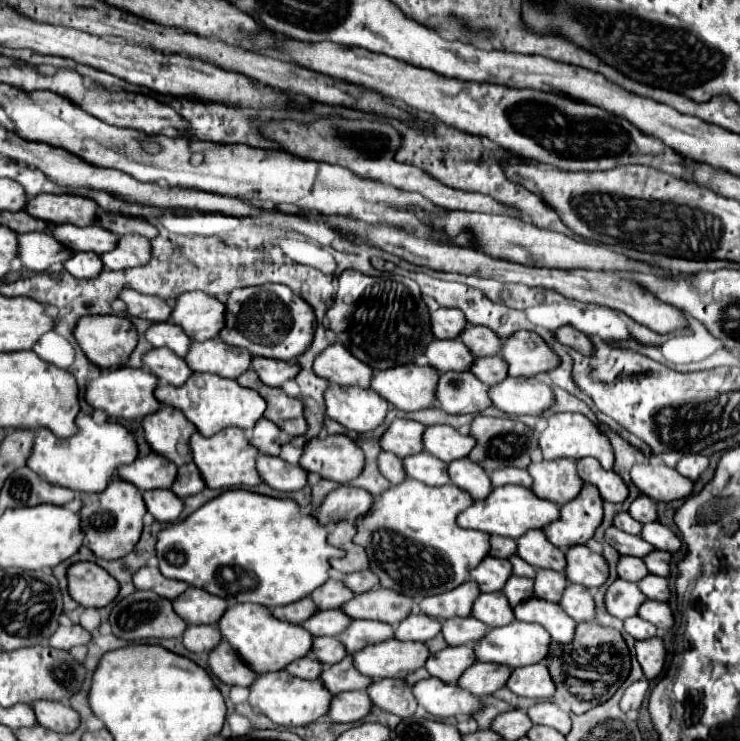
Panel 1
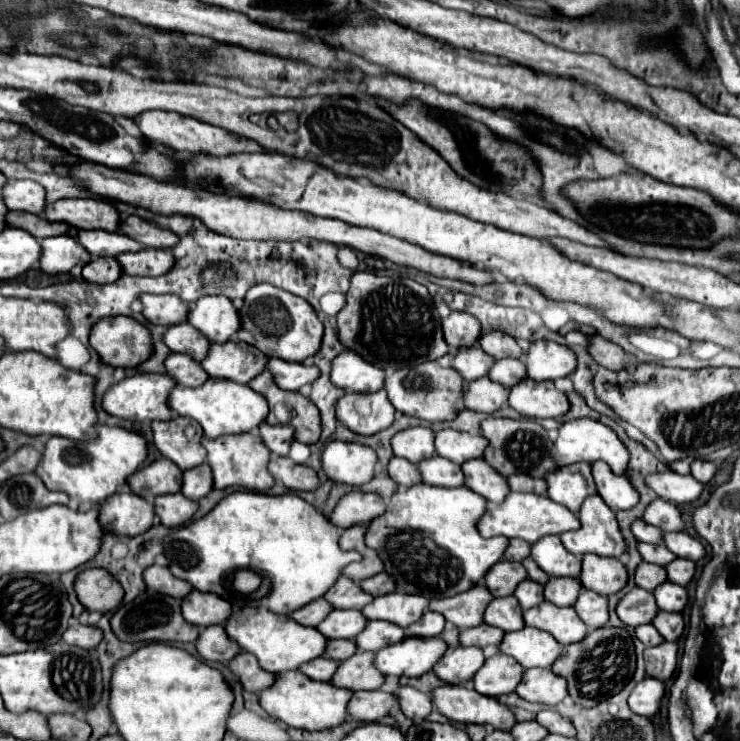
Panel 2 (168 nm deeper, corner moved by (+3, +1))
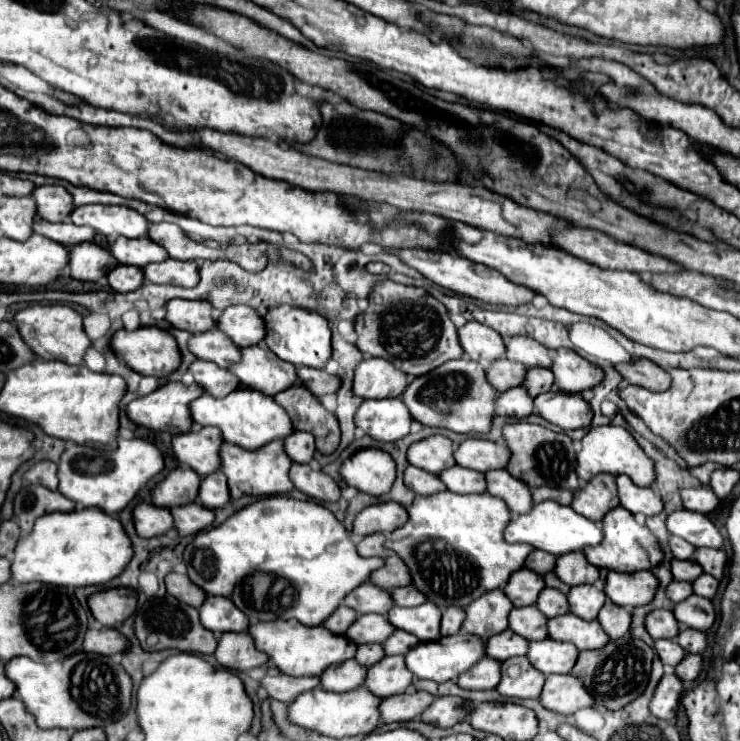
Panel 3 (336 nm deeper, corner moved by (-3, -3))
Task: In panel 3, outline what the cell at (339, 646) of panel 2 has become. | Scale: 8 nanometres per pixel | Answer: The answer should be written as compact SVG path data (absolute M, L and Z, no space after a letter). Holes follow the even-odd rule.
M359 644L357 652L355 652L355 660L361 666L371 666L371 662L379 662L379 658L383 658L383 650L379 644Z

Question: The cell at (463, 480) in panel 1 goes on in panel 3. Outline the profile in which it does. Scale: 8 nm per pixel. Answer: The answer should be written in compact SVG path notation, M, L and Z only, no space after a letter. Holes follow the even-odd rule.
M489 470L485 472L485 480L487 480L487 492L491 496L501 498L513 516L519 516L531 510L533 500L531 500L529 486L513 478L507 470Z

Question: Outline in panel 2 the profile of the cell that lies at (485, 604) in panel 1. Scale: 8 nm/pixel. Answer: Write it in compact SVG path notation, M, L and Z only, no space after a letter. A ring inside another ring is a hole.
M515 596L495 598L485 610L485 622L505 632L513 632L513 630L521 630L521 626L525 624L521 614L523 614L523 608L519 606Z

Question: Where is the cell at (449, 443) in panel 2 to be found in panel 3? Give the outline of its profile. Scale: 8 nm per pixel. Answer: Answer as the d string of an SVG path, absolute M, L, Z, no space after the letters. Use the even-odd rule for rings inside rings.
M467 438L455 446L453 458L459 466L477 472L487 472L491 468L505 468L509 458L507 446L481 438Z

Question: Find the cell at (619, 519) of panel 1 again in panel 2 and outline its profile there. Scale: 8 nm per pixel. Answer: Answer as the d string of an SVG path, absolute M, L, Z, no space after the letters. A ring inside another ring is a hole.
M637 520L637 522L633 522L631 530L633 530L633 534L637 536L637 540L641 540L641 542L663 544L663 530L657 528L657 526L649 526L647 522Z

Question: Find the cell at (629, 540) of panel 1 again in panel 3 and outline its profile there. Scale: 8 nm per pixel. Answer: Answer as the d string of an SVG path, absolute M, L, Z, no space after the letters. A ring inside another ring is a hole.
M673 558L671 560L671 572L675 578L683 578L687 582L691 582L691 578L697 578L703 568L699 564L695 564L695 560L677 560Z

